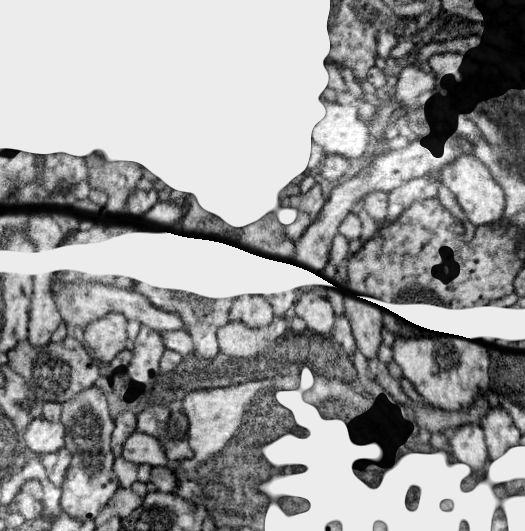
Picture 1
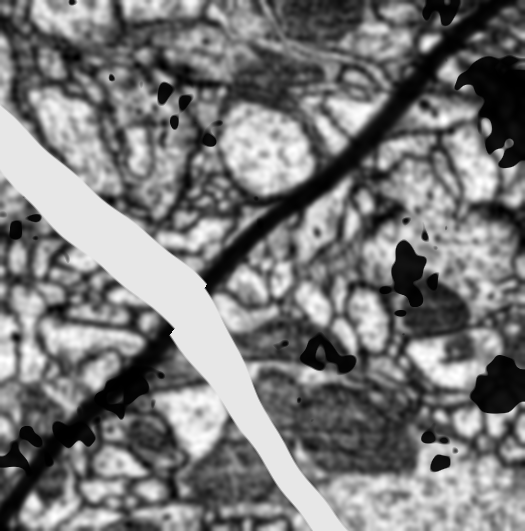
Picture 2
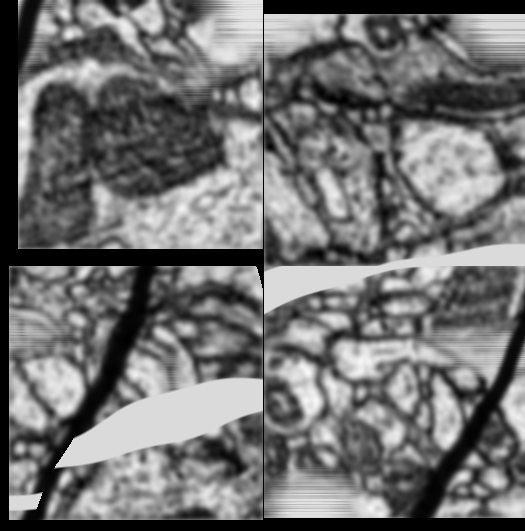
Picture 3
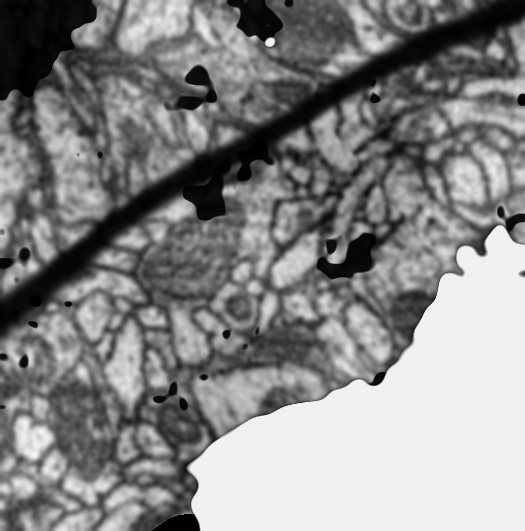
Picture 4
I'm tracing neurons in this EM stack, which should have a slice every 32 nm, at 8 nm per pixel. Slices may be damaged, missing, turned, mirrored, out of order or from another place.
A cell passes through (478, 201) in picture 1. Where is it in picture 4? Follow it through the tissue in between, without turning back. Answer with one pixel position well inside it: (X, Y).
(466, 184)

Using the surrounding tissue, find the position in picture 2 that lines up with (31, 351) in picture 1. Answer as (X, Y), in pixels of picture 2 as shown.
(22, 389)

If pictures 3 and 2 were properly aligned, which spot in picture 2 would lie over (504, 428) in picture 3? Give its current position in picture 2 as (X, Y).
(174, 439)

